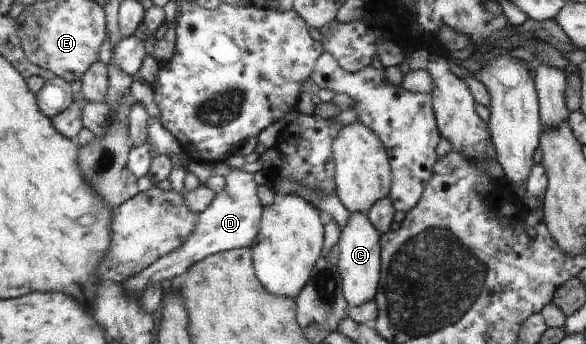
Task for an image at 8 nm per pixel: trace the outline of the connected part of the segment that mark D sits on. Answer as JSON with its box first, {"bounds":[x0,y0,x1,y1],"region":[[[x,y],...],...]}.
{"bounds":[123,169,264,301],"region":[[[233,169],[225,177],[225,188],[210,202],[210,205],[199,213],[197,227],[192,237],[183,246],[173,252],[158,258],[152,266],[142,270],[132,278],[128,278],[123,287],[131,294],[132,300],[138,301],[144,288],[149,283],[164,281],[164,279],[179,278],[189,268],[205,257],[238,248],[250,248],[257,240],[264,206],[258,199],[258,183],[253,174]]]}

